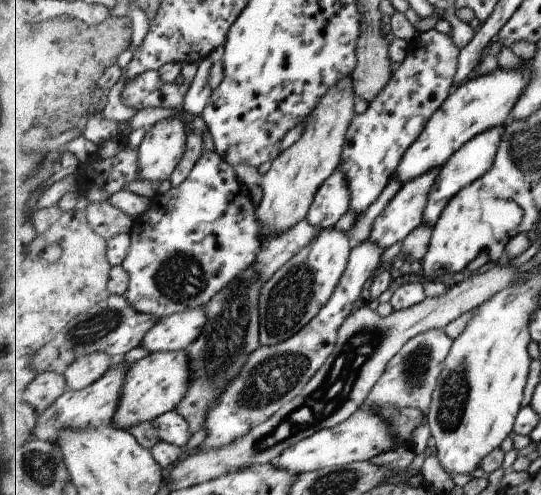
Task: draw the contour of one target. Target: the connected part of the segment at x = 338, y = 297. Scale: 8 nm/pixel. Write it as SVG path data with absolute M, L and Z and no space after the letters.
M370 239L363 244L354 245L348 269L329 304L323 306L323 310L293 338L275 346L261 345L249 356L249 362L245 364L241 374L223 392L221 402L213 406L213 410L209 410L204 427L207 435L199 453L225 450L225 446L233 446L233 442L239 442L256 426L265 424L282 406L304 392L305 386L320 372L336 349L341 326L354 313L355 304L361 298L367 280L380 266L381 256L386 249Z

